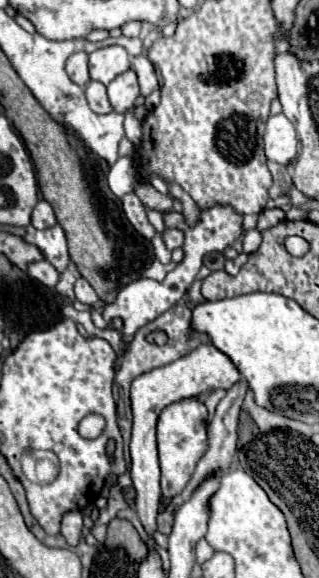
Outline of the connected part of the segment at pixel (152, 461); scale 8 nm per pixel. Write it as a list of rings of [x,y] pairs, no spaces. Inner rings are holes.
[[[205,344],[199,346],[197,350],[193,350],[191,354],[153,368],[151,372],[141,374],[139,378],[133,380],[131,384],[131,408],[133,408],[133,434],[131,434],[131,478],[133,478],[133,486],[137,490],[137,514],[141,524],[145,526],[147,534],[151,534],[155,530],[155,518],[159,512],[159,500],[161,500],[161,488],[159,488],[159,458],[157,458],[157,438],[155,438],[155,426],[157,426],[157,418],[159,412],[181,400],[181,398],[189,398],[189,396],[197,396],[203,394],[207,390],[215,390],[215,388],[231,388],[231,384],[237,384],[241,380],[239,370],[233,366],[233,362],[219,352],[215,346]]]

